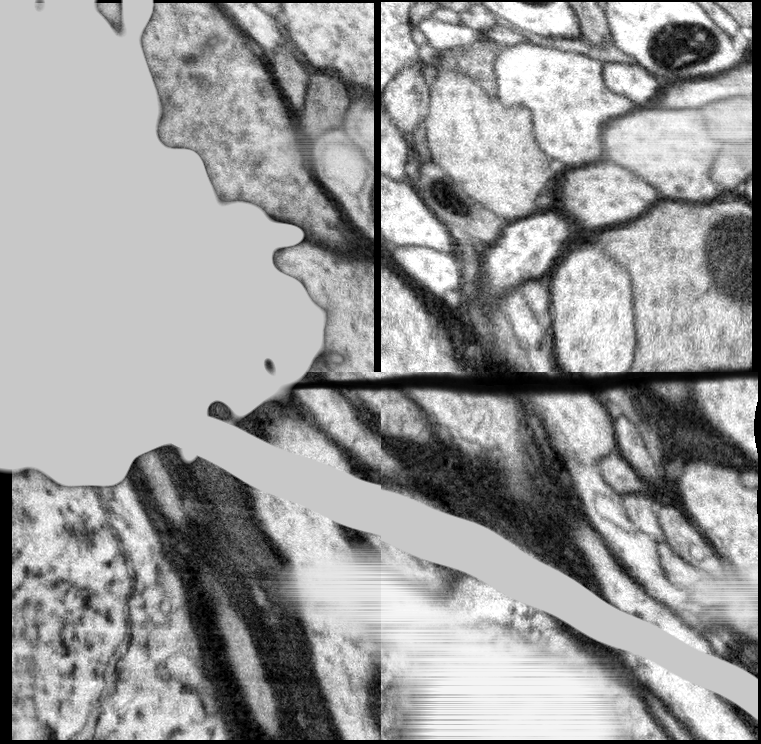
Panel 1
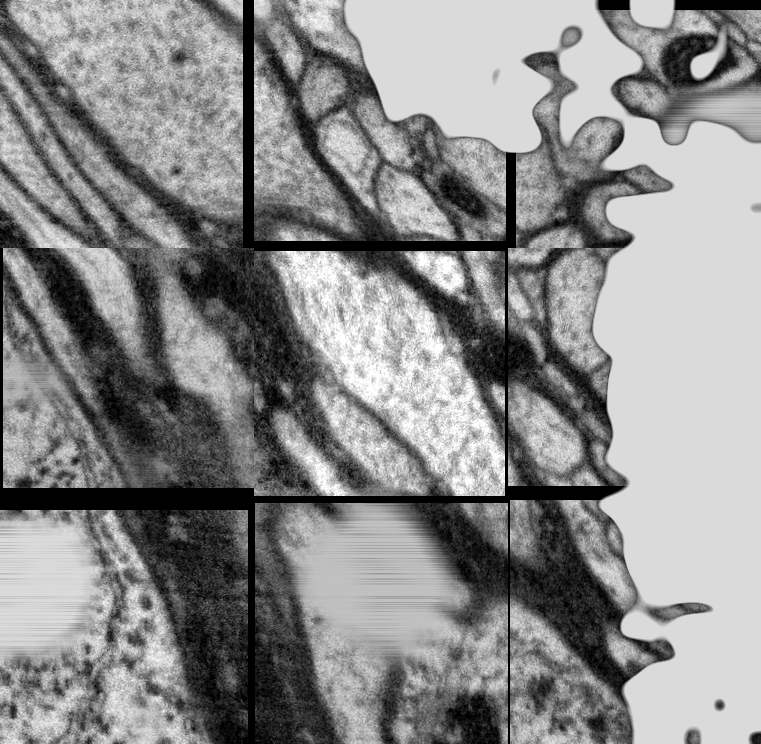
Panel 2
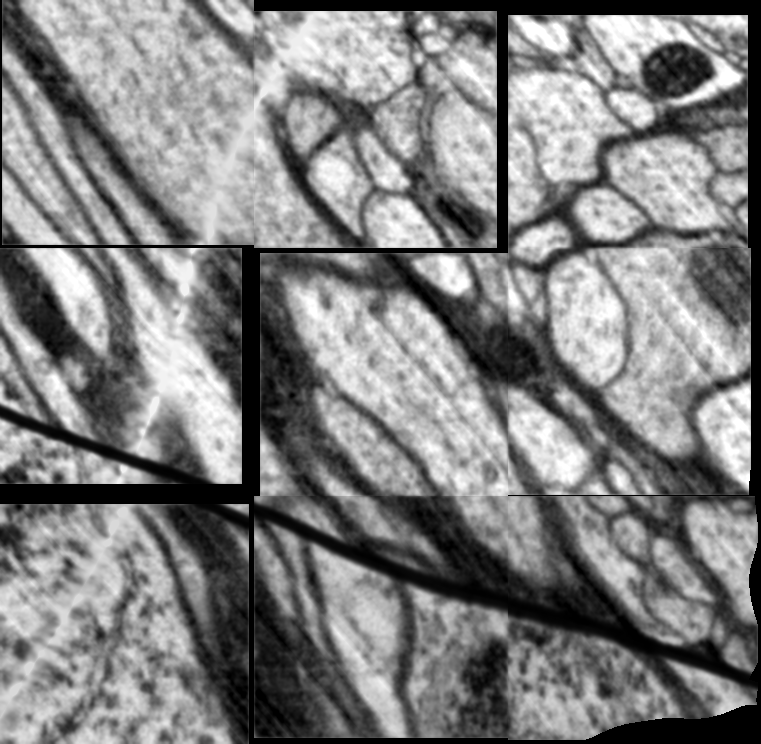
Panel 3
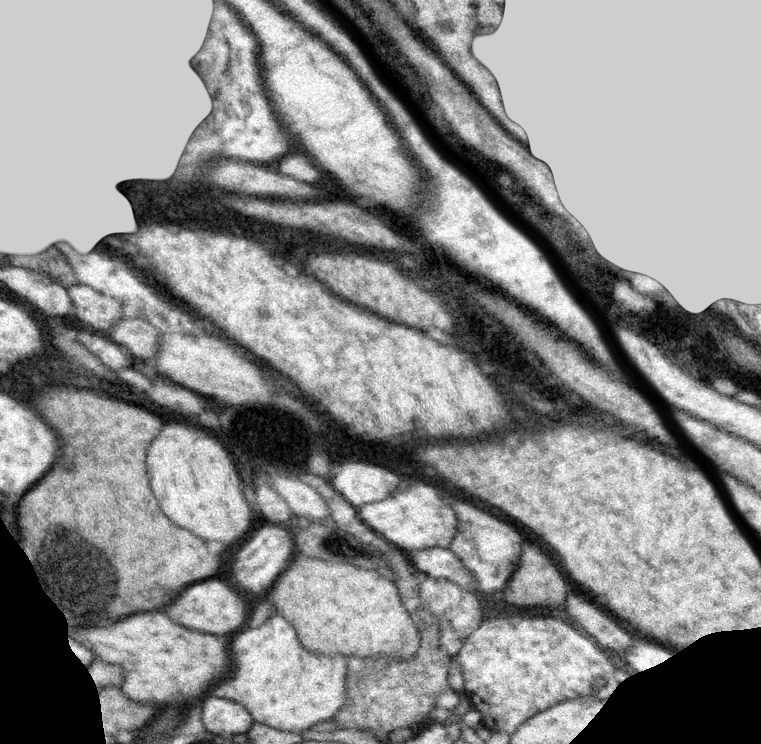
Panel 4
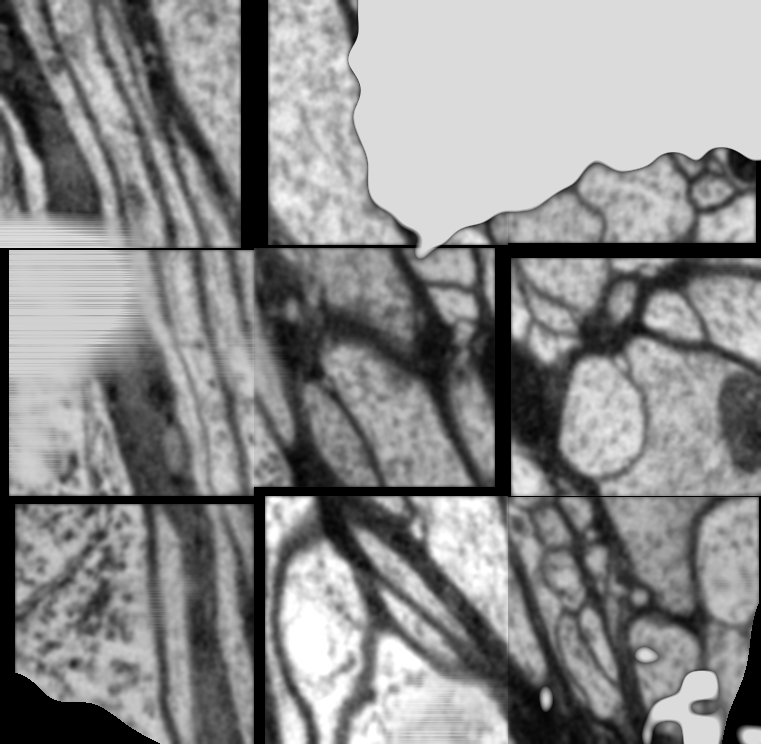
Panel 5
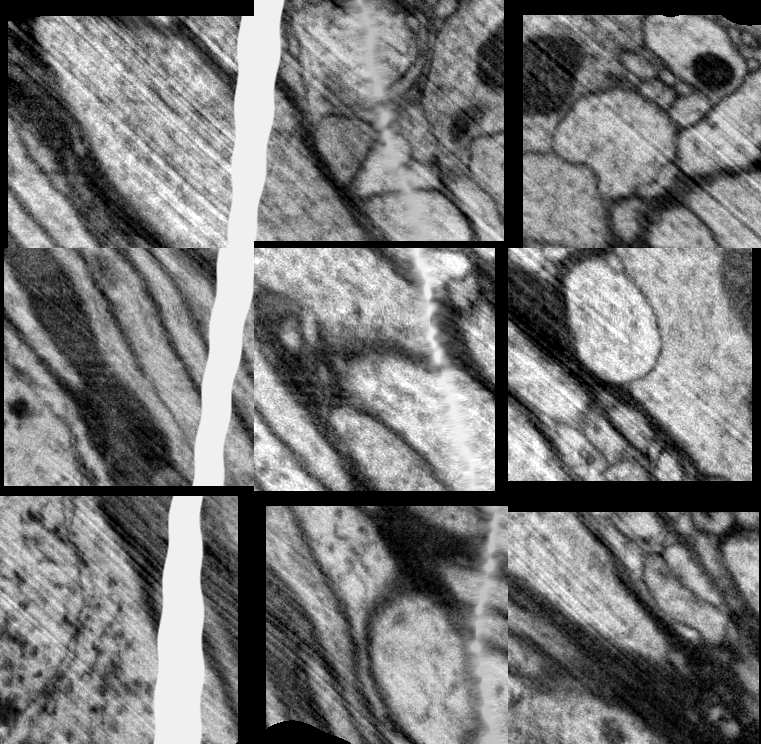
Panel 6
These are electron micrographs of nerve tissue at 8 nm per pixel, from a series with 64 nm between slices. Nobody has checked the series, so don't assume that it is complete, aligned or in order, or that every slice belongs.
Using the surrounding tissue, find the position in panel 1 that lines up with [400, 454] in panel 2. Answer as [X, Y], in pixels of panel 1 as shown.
[401, 403]

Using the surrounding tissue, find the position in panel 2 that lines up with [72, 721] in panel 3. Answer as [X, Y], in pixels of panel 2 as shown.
[62, 736]

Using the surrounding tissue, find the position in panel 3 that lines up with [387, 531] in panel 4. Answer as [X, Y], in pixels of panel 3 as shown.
[427, 227]

